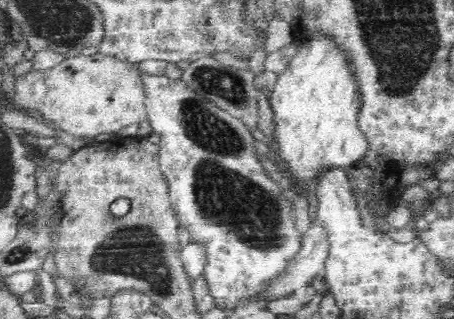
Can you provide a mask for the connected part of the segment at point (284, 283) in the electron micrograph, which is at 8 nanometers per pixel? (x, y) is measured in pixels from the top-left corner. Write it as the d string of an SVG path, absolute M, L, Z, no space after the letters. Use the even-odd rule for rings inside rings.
M317 217L312 225L309 223L309 228L304 233L301 252L291 262L287 274L271 282L269 290L263 295L271 298L285 297L294 290L309 285L319 274L324 273L329 250L329 231L319 223Z

